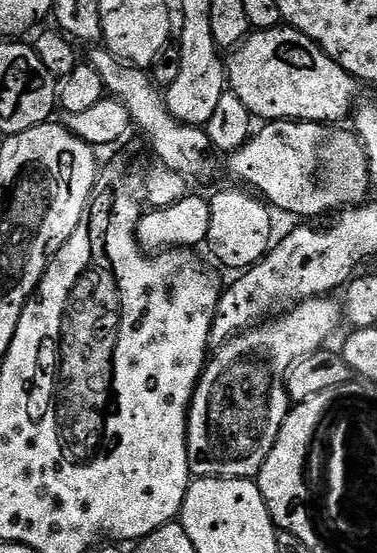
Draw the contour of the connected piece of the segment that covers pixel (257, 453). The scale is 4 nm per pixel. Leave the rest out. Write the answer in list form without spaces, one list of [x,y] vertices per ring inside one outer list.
[[[335,298],[303,300],[282,314],[234,336],[208,359],[203,375],[199,377],[199,385],[195,387],[195,397],[191,399],[191,411],[187,413],[187,457],[192,477],[258,477],[289,411],[287,374],[291,365],[301,356],[320,351],[326,345],[323,343],[338,330],[339,320],[341,324],[340,301],[331,299]]]

